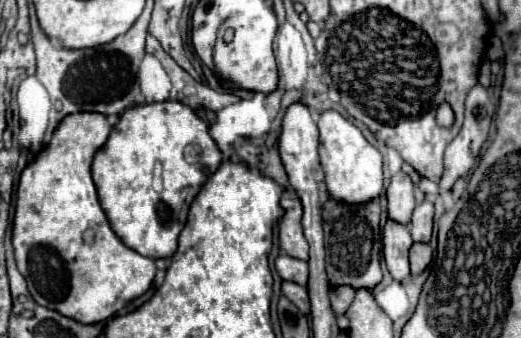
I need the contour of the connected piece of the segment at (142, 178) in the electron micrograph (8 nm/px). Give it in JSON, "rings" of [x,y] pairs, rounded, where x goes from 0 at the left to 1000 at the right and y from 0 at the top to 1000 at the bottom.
{"rings":[[[344,299],[278,305],[240,322],[225,370],[213,382],[205,423],[186,447],[179,470],[179,536],[194,612],[213,660],[213,678],[255,743],[286,766],[321,766],[340,743],[340,707],[359,654],[359,624],[386,547],[417,506],[424,482],[424,447],[401,399],[397,364],[359,311]]]}

